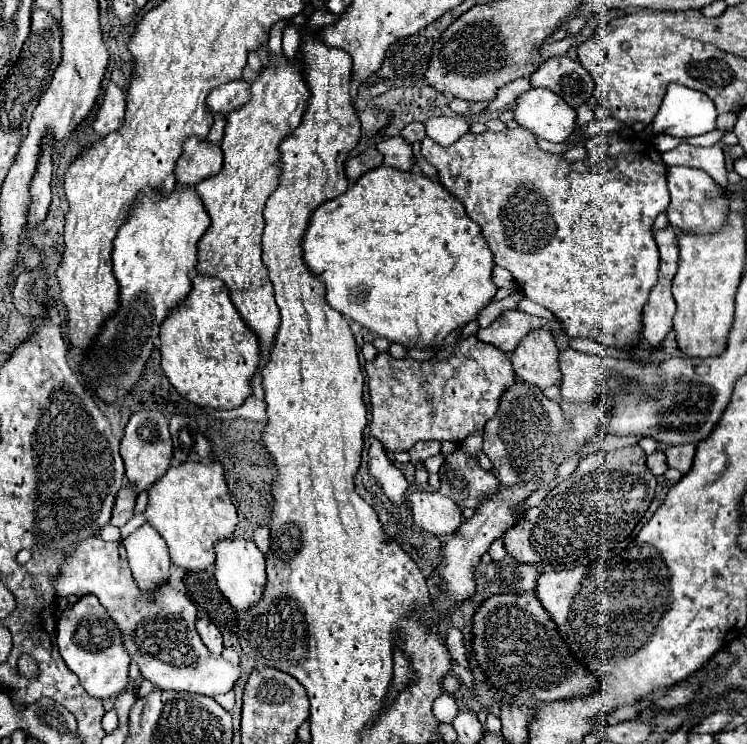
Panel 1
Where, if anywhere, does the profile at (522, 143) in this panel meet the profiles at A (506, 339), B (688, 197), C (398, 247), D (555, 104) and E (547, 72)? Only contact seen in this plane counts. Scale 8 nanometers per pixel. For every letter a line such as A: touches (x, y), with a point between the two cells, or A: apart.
A: touches (560, 323)
B: touches (667, 188)
C: touches (470, 217)
D: touches (528, 131)
E: apart

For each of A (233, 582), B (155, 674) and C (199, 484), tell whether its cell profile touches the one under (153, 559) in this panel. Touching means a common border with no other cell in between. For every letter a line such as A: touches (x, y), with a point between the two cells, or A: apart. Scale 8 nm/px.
A: apart
B: touches (132, 572)
C: touches (163, 539)

